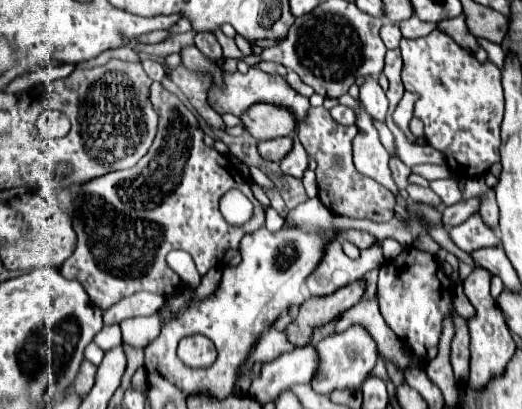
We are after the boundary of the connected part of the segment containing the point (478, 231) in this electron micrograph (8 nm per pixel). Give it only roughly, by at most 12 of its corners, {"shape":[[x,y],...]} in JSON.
{"shape":[[479,213],[449,229],[465,253],[501,245],[495,231]]}

